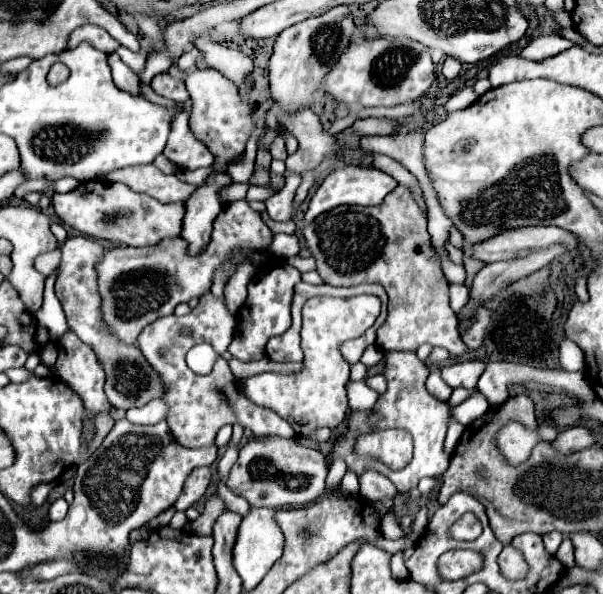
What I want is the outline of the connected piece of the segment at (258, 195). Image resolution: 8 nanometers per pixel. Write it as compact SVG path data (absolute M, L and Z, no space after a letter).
M249 185L249 191L247 191L245 201L263 201L263 199L269 199L271 195L273 195L273 193L271 193L271 191L265 191L265 187Z

